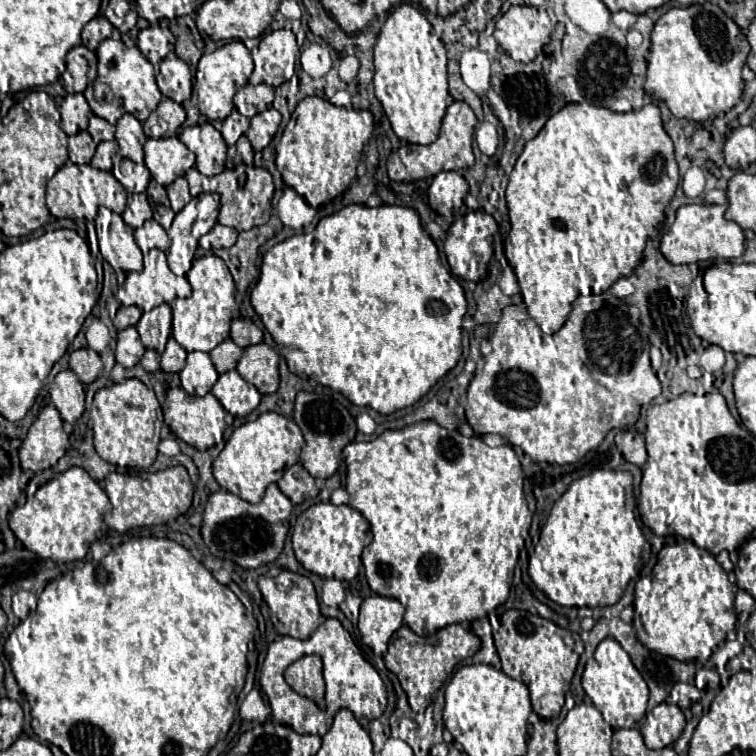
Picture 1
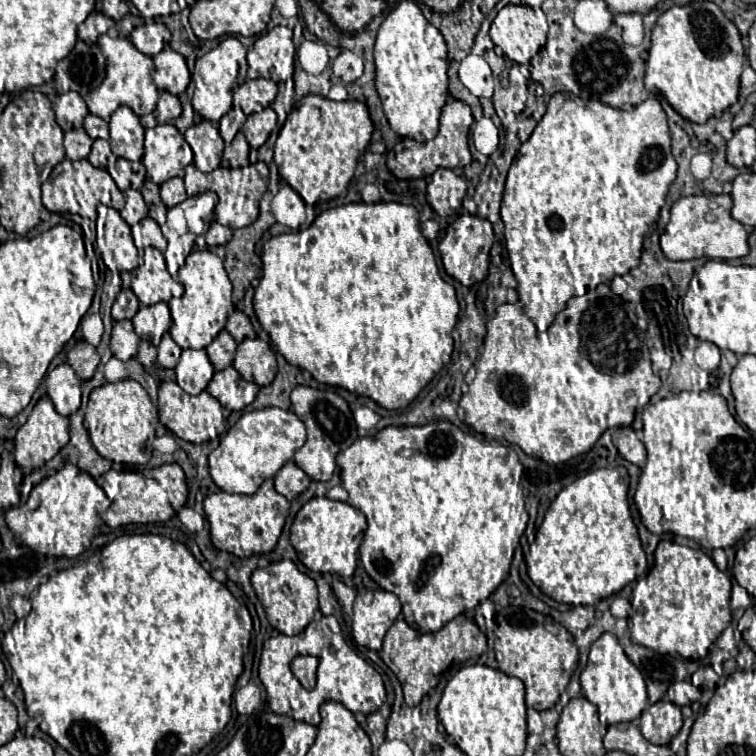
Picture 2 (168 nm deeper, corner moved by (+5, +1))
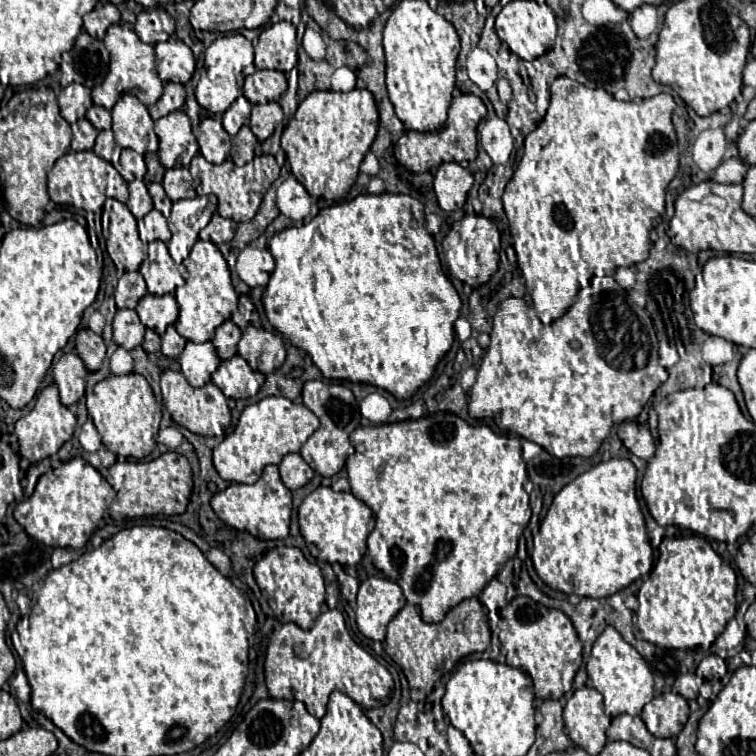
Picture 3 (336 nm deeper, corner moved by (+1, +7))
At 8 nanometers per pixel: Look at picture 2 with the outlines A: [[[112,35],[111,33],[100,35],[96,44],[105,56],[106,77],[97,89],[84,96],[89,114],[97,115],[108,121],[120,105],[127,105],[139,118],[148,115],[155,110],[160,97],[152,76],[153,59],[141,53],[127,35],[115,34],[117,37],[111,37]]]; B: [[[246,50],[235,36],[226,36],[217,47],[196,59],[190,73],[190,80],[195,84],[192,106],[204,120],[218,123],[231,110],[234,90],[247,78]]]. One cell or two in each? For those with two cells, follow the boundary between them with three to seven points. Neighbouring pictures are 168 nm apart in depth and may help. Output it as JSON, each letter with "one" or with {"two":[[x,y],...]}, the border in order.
{"A":"one","B":"one"}

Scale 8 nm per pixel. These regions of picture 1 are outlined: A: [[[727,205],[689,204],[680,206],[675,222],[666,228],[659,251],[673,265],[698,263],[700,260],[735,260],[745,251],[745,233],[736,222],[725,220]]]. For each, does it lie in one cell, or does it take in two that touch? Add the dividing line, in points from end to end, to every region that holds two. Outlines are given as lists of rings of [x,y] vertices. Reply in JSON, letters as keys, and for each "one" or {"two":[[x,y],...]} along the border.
{"A":"one"}

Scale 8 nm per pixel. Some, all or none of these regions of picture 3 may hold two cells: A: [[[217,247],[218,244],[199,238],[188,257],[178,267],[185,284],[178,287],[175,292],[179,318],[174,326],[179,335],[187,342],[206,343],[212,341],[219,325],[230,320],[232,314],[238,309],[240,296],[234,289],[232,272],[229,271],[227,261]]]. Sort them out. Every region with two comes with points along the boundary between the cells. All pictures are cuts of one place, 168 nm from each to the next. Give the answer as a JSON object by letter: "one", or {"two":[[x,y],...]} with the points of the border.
{"A":"one"}

